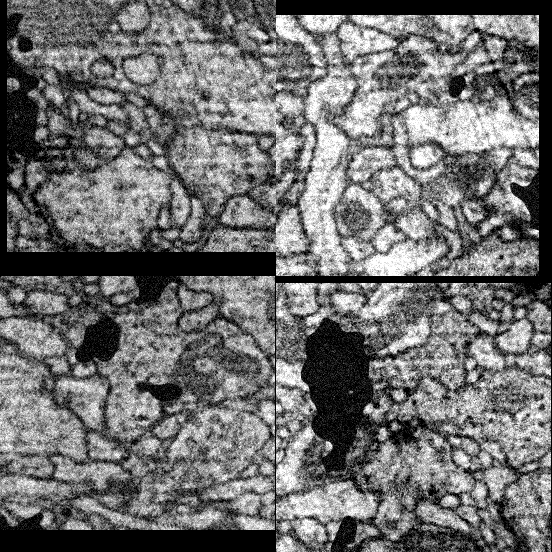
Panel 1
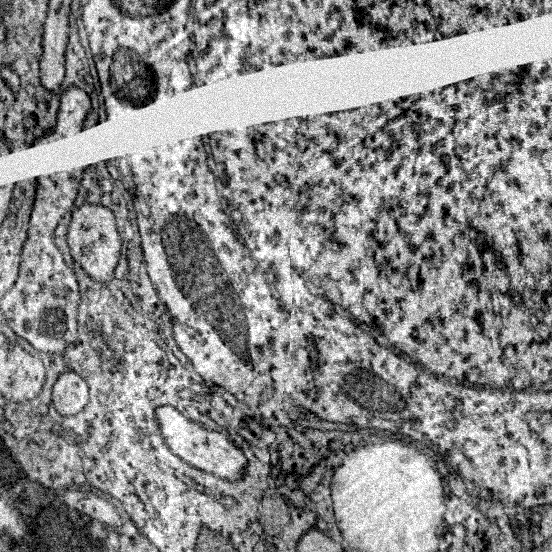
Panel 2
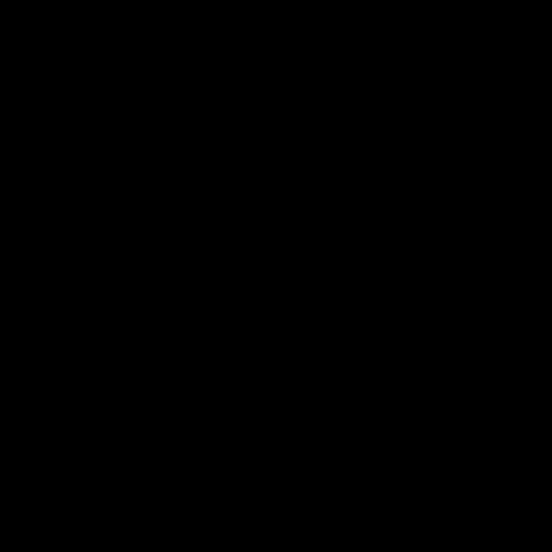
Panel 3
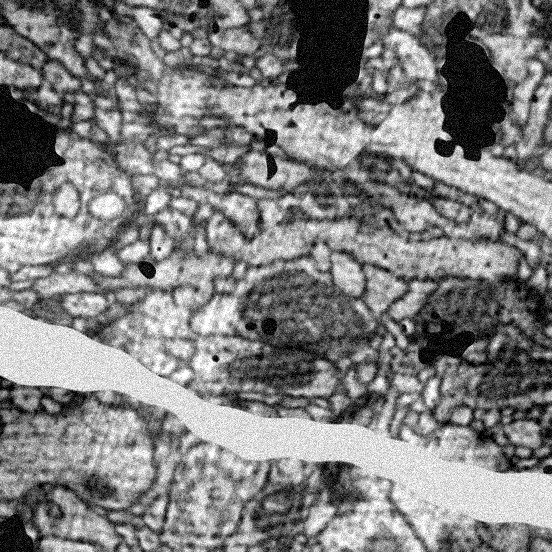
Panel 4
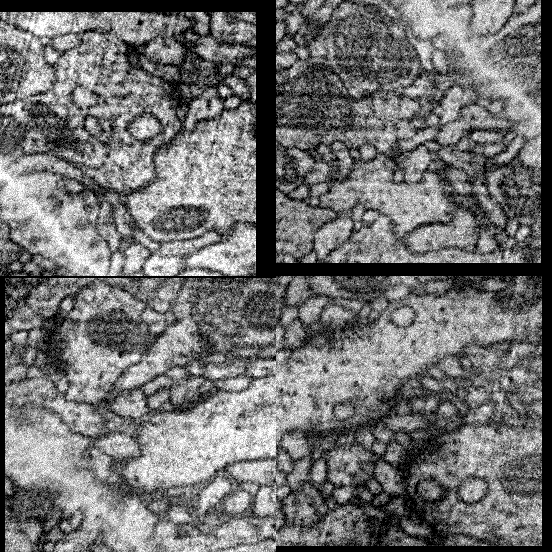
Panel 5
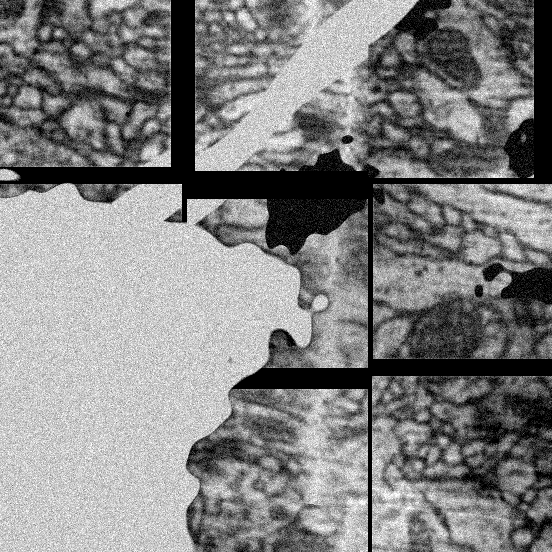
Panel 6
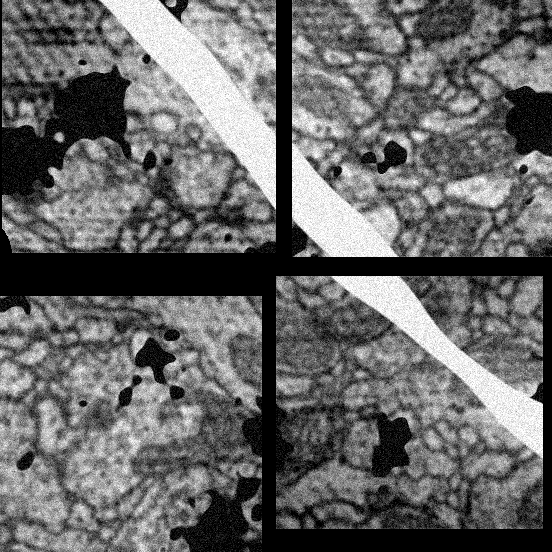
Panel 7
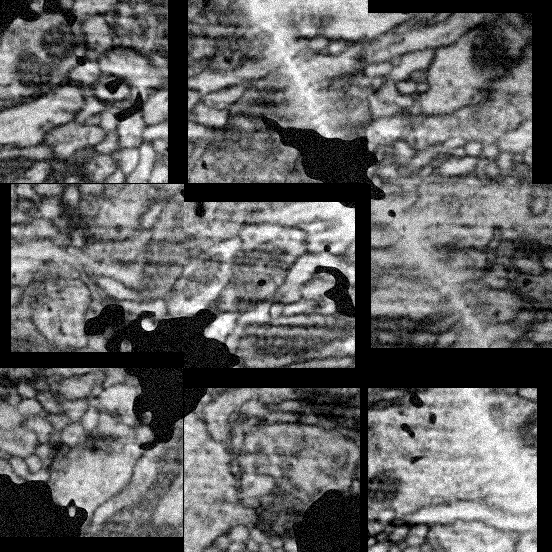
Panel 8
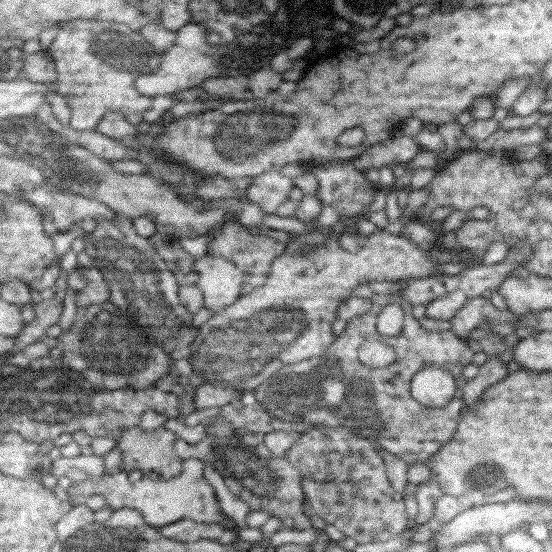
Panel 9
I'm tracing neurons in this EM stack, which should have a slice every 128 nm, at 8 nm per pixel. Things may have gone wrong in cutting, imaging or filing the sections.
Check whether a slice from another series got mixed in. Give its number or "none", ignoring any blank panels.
2

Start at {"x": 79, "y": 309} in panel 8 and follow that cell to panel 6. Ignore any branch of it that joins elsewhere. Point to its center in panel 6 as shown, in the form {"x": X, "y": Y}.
{"x": 493, "y": 343}

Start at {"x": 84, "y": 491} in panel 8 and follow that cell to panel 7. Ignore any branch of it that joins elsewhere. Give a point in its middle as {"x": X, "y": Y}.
{"x": 336, "y": 481}

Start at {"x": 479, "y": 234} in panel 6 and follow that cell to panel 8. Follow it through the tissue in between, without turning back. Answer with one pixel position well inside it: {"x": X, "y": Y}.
{"x": 41, "y": 229}

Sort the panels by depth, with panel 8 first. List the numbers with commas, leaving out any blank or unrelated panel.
8, 6, 4, 5, 9, 7, 1

